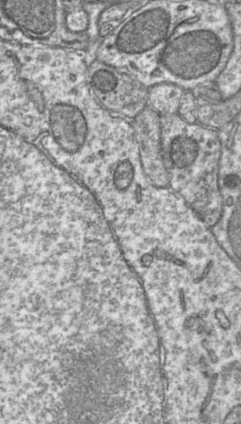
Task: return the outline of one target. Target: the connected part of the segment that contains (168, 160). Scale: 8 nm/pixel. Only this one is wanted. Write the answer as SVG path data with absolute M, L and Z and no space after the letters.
M178 113L160 115L160 124L162 157L169 175L169 188L211 228L222 214L222 196L218 185L221 156L218 132L199 123L187 123Z

